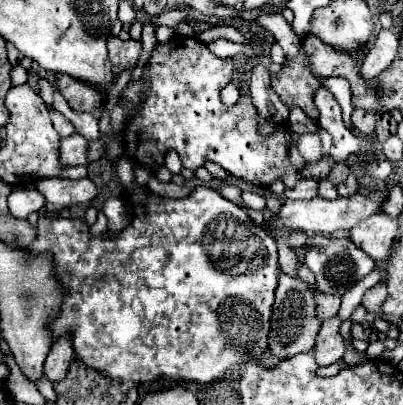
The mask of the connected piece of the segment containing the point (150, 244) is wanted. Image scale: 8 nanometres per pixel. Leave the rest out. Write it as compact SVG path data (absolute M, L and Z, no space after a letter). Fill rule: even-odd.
M125 156L113 165L132 199L146 195L140 205L132 201L134 219L116 239L96 237L88 241L86 221L80 219L38 219L38 237L30 251L54 253L56 271L64 285L60 319L54 319L50 325L54 339L70 333L80 361L106 371L112 379L130 381L150 381L158 375L168 375L210 383L234 365L260 359L268 351L268 339L260 323L270 329L274 289L278 285L276 241L242 207L224 199L218 191L196 187L186 199L160 197L134 183L133 166L134 162Z

